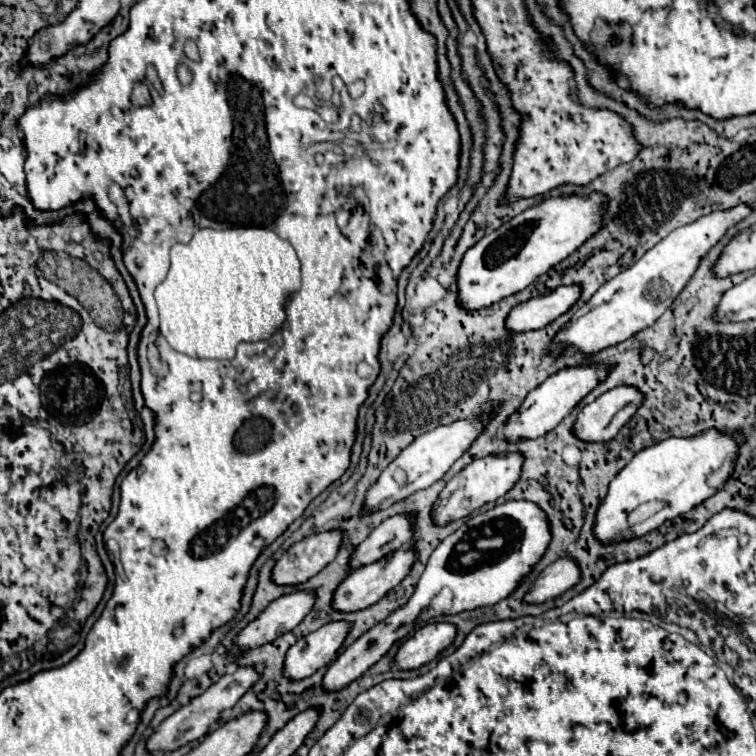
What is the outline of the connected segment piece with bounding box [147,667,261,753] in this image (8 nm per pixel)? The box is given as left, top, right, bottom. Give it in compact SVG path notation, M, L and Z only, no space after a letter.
M237 667L235 673L227 673L223 675L217 683L213 683L203 695L195 697L191 703L187 703L185 707L181 707L179 711L175 711L169 719L165 719L161 723L161 727L151 735L151 739L147 741L147 749L151 753L155 753L157 749L169 749L169 751L175 751L179 749L181 745L185 743L191 743L191 741L197 741L201 739L209 727L213 723L217 723L217 719L221 717L221 713L225 709L231 709L243 695L245 691L249 691L257 681L259 681L259 671L255 667Z

